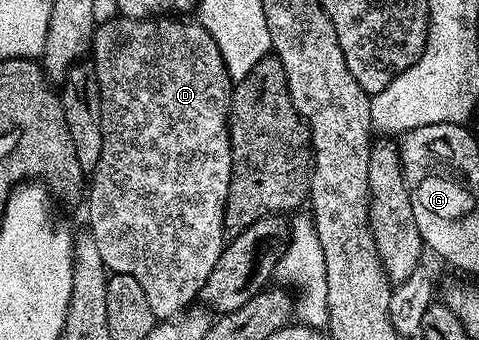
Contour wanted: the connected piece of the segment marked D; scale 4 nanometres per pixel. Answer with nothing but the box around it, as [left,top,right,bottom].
[85,16,233,320]

